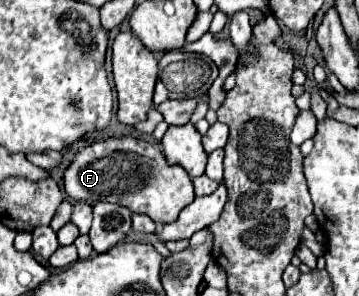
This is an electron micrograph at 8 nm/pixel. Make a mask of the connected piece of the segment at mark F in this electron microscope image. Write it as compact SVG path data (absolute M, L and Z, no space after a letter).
M110 137L110 139L92 143L90 147L82 149L64 173L64 189L66 189L68 197L72 197L76 201L86 201L90 205L94 205L98 199L118 203L118 205L128 207L132 213L148 215L152 221L156 221L160 225L176 221L182 207L192 203L194 197L196 197L192 179L182 169L182 165L170 165L166 155L156 145L152 145L148 141L142 141L142 139L134 139L134 137Z

